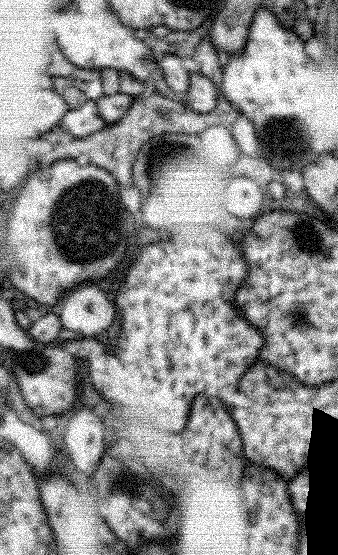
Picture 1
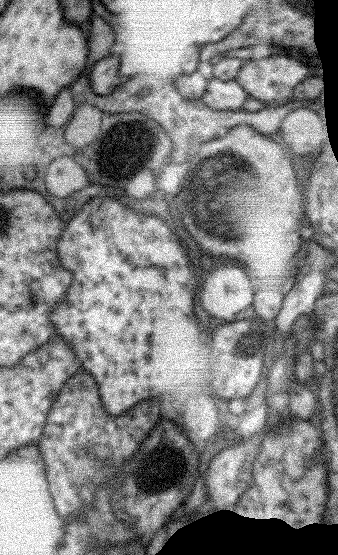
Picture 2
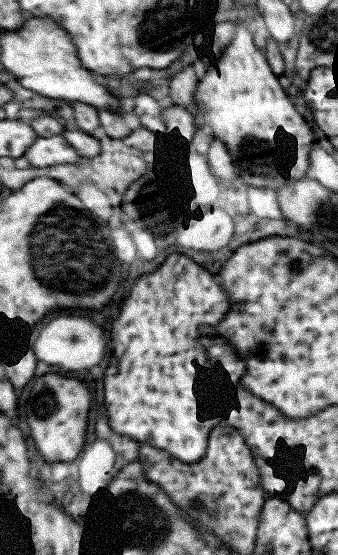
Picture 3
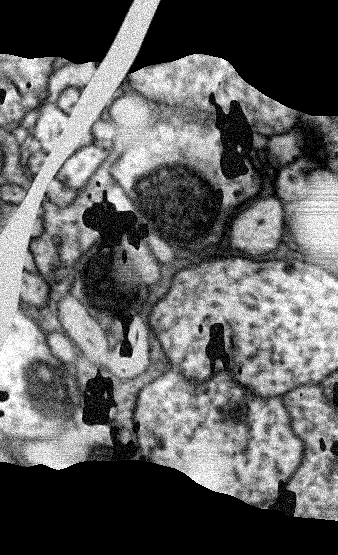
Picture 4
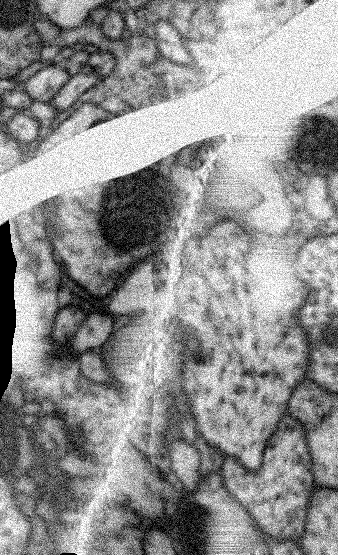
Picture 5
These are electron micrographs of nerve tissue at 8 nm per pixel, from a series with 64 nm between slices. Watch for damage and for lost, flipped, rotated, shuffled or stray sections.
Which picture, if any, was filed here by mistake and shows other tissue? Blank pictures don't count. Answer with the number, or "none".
none

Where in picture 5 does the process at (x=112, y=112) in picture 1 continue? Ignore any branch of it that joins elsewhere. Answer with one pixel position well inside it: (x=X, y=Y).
(x=105, y=64)

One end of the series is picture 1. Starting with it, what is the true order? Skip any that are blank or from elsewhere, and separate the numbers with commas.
1, 2, 3, 4, 5

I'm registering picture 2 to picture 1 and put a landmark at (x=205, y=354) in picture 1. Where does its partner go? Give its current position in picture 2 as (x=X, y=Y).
(x=113, y=332)

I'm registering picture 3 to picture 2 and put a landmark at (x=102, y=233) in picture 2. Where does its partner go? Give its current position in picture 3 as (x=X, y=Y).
(x=179, y=296)

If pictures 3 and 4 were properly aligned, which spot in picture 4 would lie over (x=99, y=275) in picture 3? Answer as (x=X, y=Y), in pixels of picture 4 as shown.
(x=190, y=234)

